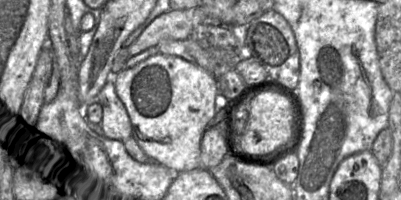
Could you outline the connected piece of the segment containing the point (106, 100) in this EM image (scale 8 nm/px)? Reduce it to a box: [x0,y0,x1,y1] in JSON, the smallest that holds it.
[90,79,133,141]

